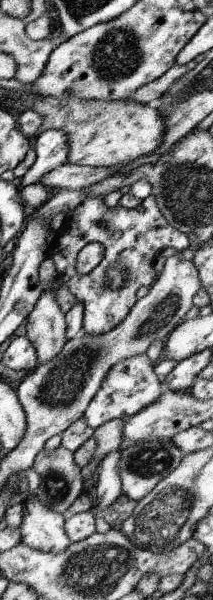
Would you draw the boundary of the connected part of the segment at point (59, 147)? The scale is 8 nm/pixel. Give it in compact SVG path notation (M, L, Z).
M44 130L34 141L34 153L34 163L20 178L22 187L35 184L56 165L64 165L68 153L66 134L62 130Z

